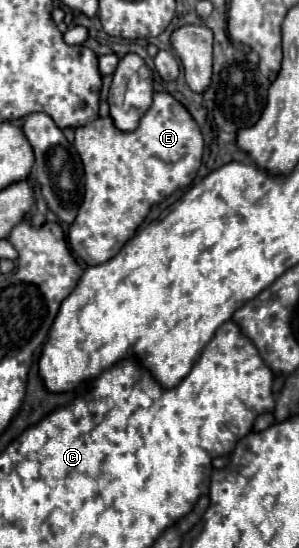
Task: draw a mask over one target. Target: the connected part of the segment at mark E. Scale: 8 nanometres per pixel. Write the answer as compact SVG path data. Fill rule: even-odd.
M156 93L148 115L144 115L136 131L116 131L108 117L98 117L92 125L76 129L74 147L84 165L86 191L84 203L68 229L68 241L86 265L100 265L134 237L152 205L194 181L204 141L192 115L172 95Z

